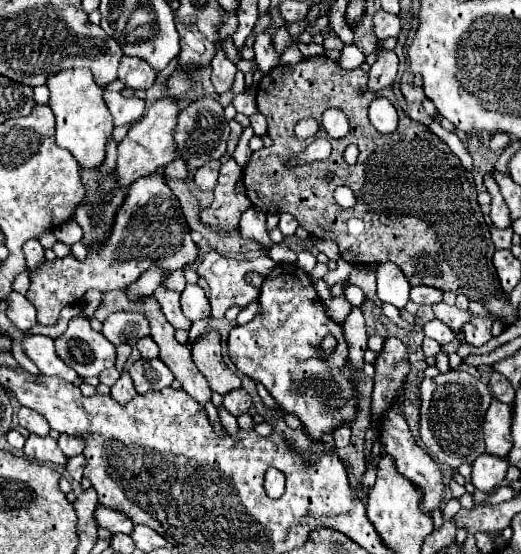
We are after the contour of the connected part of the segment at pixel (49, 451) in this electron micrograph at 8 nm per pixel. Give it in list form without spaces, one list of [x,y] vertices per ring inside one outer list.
[[[29,435],[29,439],[25,441],[25,447],[23,447],[23,453],[33,459],[33,461],[39,461],[39,463],[57,463],[57,465],[63,465],[67,463],[67,457],[59,451],[57,447],[57,441],[53,437],[37,437],[37,435]]]

